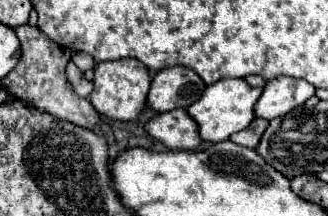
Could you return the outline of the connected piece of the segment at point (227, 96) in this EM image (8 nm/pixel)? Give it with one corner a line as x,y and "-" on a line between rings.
224,79
214,85
208,85
202,97
188,107
188,113
198,123
200,137
204,141
224,141
252,123
254,105
260,99
260,95
262,95
262,89
250,87
244,79

